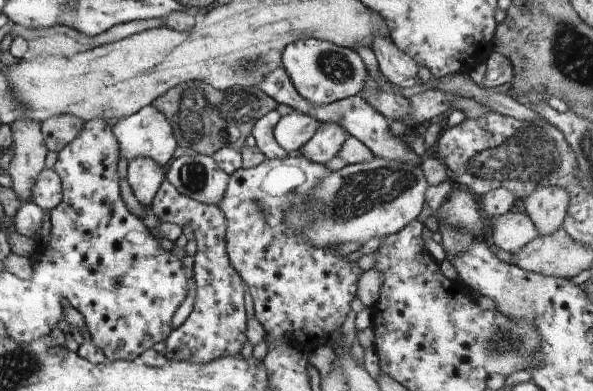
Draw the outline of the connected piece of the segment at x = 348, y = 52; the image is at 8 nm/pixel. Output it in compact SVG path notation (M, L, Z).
M316 38L299 39L288 44L282 52L281 63L295 90L309 102L318 105L360 94L369 75L356 50Z

